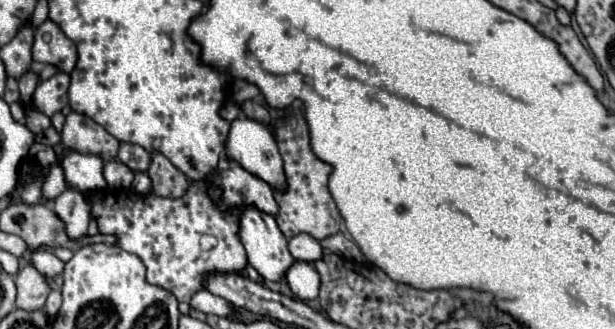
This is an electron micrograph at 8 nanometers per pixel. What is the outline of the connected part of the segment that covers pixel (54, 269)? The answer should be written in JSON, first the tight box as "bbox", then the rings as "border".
{"bbox":[32,252,64,284],"border":[[[34,252],[32,254],[32,266],[42,276],[46,276],[46,280],[50,284],[54,282],[54,276],[62,274],[62,270],[64,270],[64,262],[60,262],[52,252]]]}

